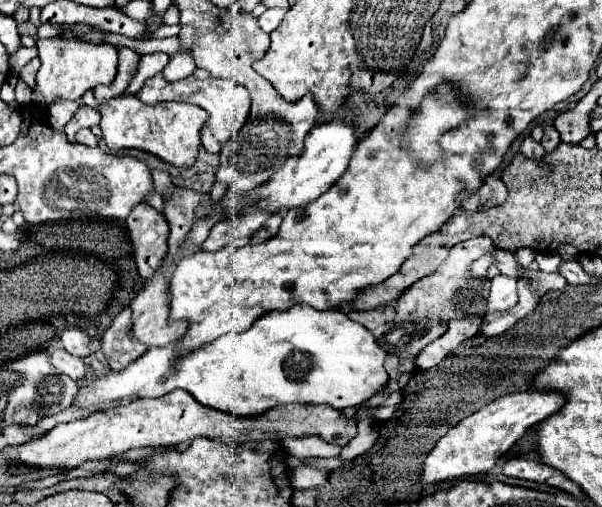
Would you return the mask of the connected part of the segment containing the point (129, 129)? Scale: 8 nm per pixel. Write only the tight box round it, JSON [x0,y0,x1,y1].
[100,95,206,169]

